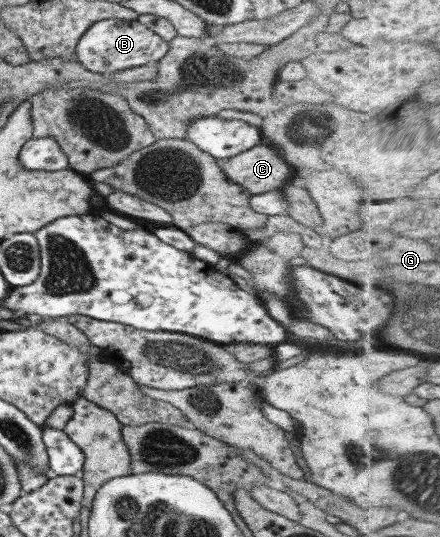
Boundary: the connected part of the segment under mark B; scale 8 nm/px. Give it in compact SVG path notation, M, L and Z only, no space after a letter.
M112 18L92 23L84 31L75 45L75 57L84 69L104 74L156 63L166 54L169 47L168 41L160 39L151 29L144 28L138 21Z

